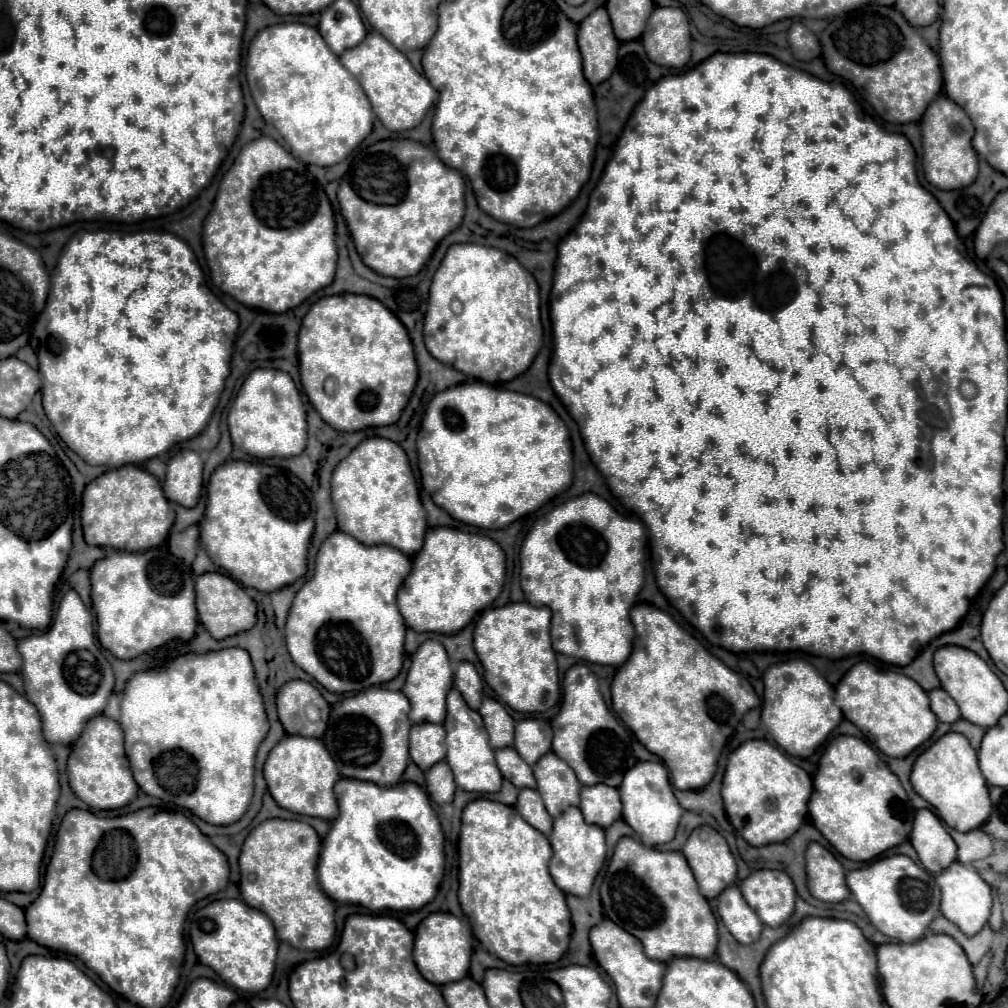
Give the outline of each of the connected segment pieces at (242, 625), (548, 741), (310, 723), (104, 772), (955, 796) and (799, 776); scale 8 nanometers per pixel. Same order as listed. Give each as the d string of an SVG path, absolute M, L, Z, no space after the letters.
M210 572L210 574L202 574L196 578L196 608L198 608L202 626L216 640L234 636L238 632L246 632L256 624L254 600L246 594L246 590L240 584L236 584L232 578L220 572Z
M526 718L516 724L516 738L514 748L518 754L534 766L546 752L552 748L552 728L546 720L540 718Z
M286 682L276 696L276 706L288 734L320 738L326 732L330 704L310 682Z
M100 714L86 724L68 758L68 780L74 794L96 810L118 810L136 798L138 786L132 778L124 752L124 734L116 720Z
M944 734L926 752L922 752L912 768L910 782L914 790L938 810L940 818L950 828L956 828L960 832L970 832L984 826L992 812L988 784L980 774L976 750L972 750L968 738L962 734Z
M748 740L728 756L722 798L730 824L750 846L786 842L806 822L810 794L810 774L766 740Z

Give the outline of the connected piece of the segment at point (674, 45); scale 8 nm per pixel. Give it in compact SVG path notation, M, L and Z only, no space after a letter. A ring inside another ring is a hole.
M656 8L648 18L642 44L652 62L682 68L690 60L688 18L680 8Z

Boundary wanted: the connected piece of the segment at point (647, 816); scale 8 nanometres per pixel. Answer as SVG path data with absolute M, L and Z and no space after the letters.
M638 762L632 770L628 770L628 774L624 776L624 782L620 784L618 790L620 790L622 804L624 804L622 818L624 818L624 822L628 822L634 828L634 832L642 838L642 842L646 846L666 844L674 838L680 816L682 816L682 808L676 800L676 796L672 794L668 770L664 768L664 764Z

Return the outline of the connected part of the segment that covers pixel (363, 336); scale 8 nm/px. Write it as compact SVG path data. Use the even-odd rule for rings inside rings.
M360 294L326 296L312 304L300 326L298 356L300 380L308 400L314 404L322 420L338 432L356 432L362 428L394 424L408 404L418 380L414 348L404 324L376 298Z

